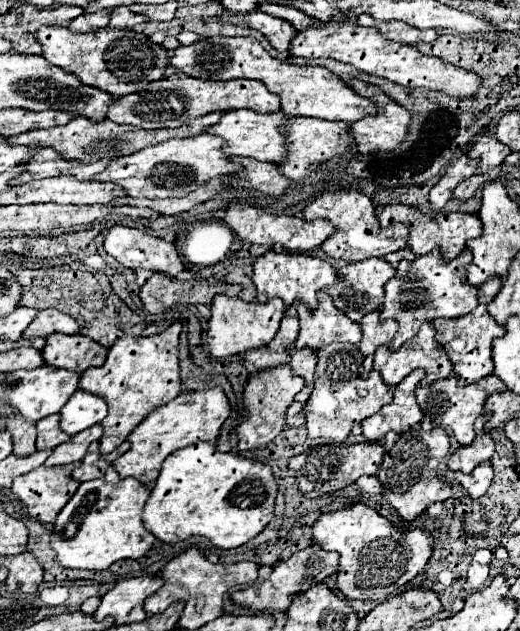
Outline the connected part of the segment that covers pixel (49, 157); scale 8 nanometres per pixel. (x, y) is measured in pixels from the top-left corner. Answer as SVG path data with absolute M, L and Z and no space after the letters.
M43 147L31 161L27 161L27 173L31 173L35 179L45 179L45 177L57 177L57 175L73 175L77 179L93 179L99 175L111 159L99 159L95 163L81 163L81 161L71 161L61 157L55 149Z

